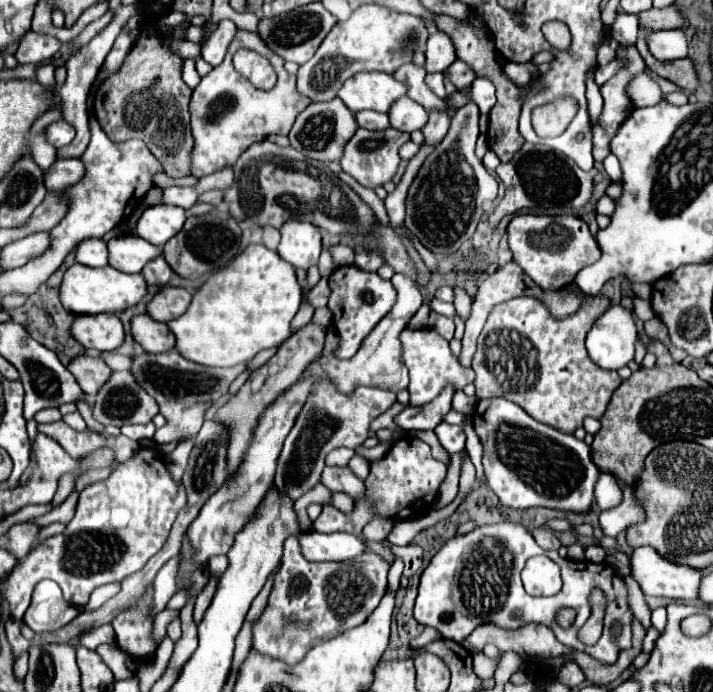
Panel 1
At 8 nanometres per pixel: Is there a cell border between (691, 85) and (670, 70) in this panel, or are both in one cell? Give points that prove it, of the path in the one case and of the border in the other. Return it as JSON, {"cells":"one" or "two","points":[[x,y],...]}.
{"cells":"one","points":[[682,74]]}

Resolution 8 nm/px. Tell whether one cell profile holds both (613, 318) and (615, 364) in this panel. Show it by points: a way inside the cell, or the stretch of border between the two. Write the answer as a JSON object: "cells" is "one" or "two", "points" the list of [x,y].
{"cells":"one","points":[[612,341]]}

